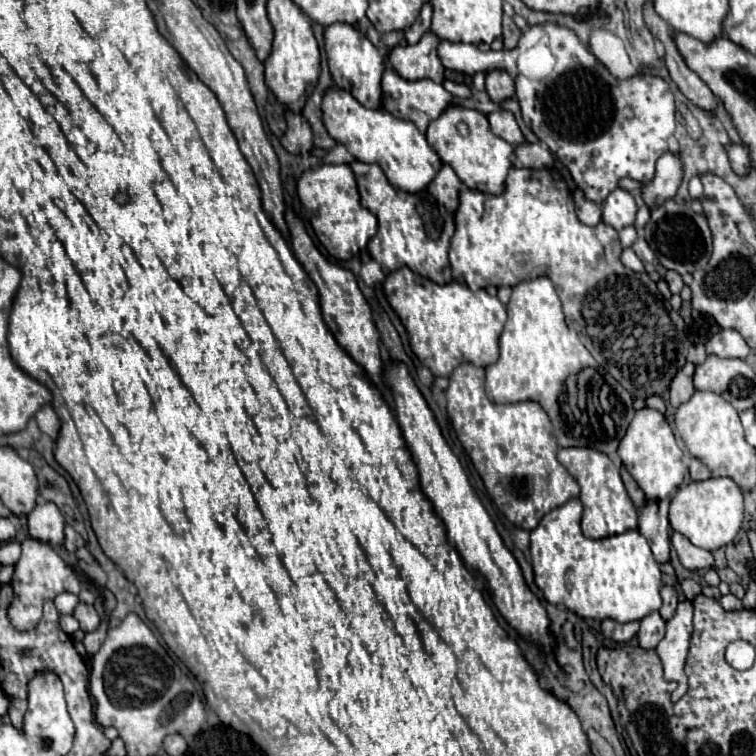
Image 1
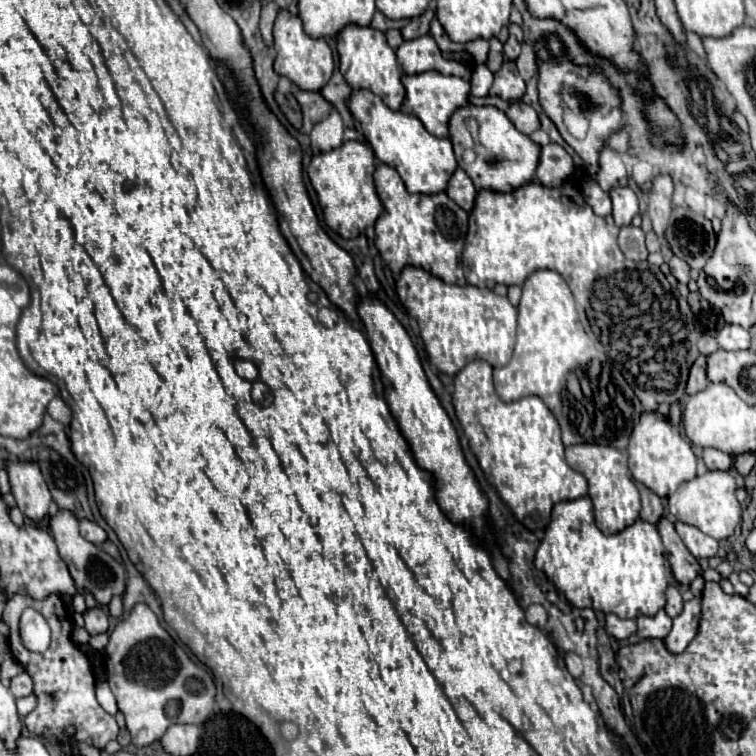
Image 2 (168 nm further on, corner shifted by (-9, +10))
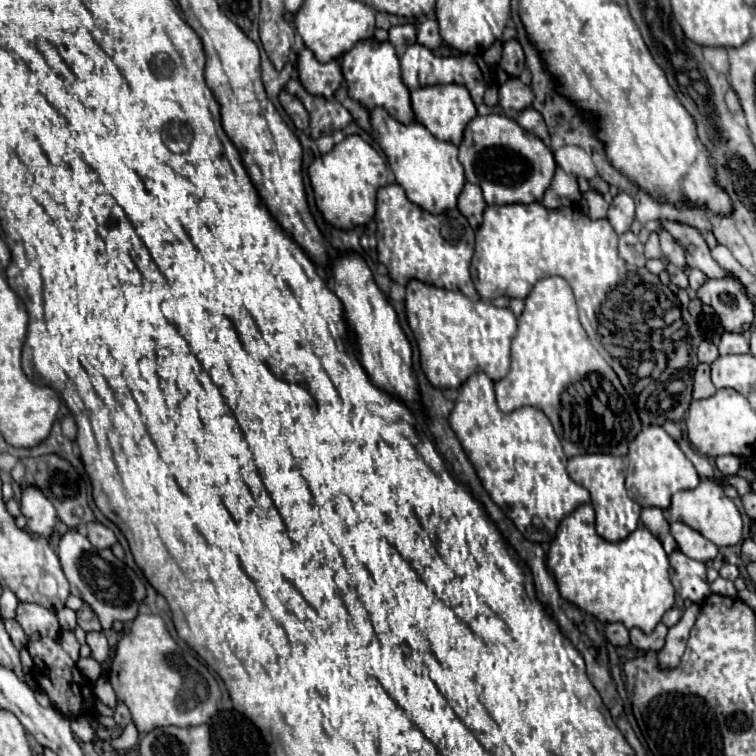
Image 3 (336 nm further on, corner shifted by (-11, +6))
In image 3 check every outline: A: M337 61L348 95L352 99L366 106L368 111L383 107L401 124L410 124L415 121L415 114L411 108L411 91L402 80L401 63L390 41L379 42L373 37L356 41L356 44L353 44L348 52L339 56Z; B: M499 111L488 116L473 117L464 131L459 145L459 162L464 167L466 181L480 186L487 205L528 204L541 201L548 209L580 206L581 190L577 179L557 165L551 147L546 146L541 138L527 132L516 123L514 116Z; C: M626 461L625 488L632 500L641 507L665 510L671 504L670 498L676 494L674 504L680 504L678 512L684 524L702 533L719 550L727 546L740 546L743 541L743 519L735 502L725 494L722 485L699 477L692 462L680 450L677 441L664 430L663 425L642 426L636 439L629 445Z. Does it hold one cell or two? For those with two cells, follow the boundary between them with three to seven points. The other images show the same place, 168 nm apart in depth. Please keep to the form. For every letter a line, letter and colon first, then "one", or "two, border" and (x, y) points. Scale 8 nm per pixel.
A: one
B: two, border (557, 165), (549, 183), (541, 200)
C: two, border (702, 478), (693, 488), (680, 489), (676, 494)

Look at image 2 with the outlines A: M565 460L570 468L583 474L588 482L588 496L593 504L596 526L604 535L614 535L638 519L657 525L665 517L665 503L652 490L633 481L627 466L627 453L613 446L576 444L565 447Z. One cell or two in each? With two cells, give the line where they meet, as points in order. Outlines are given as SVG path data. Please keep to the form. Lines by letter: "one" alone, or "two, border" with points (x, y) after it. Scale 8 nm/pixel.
A: two, border (635, 482), (634, 485), (637, 488), (640, 501), (639, 518)

